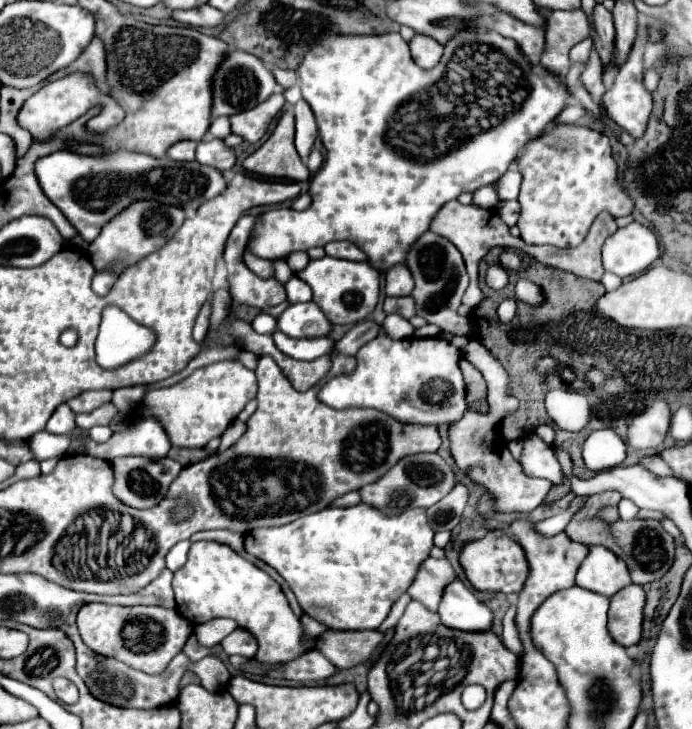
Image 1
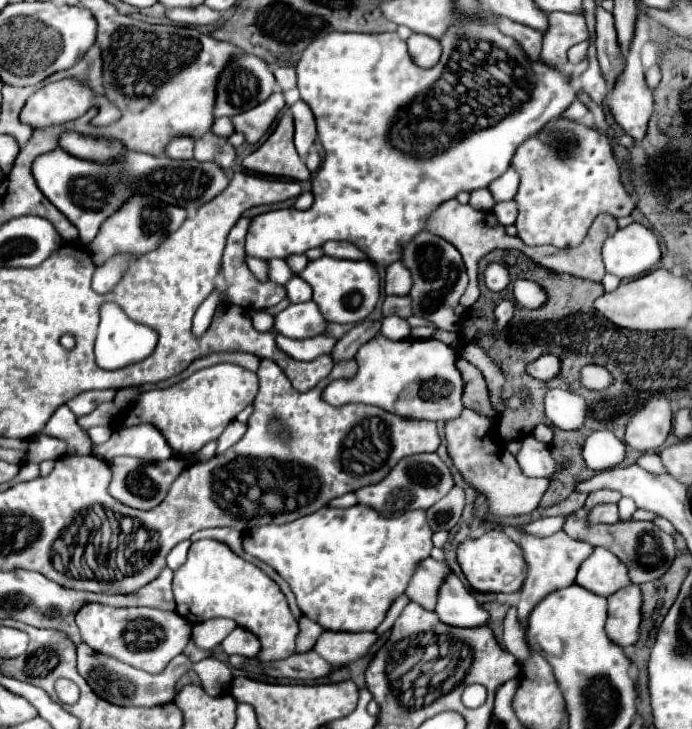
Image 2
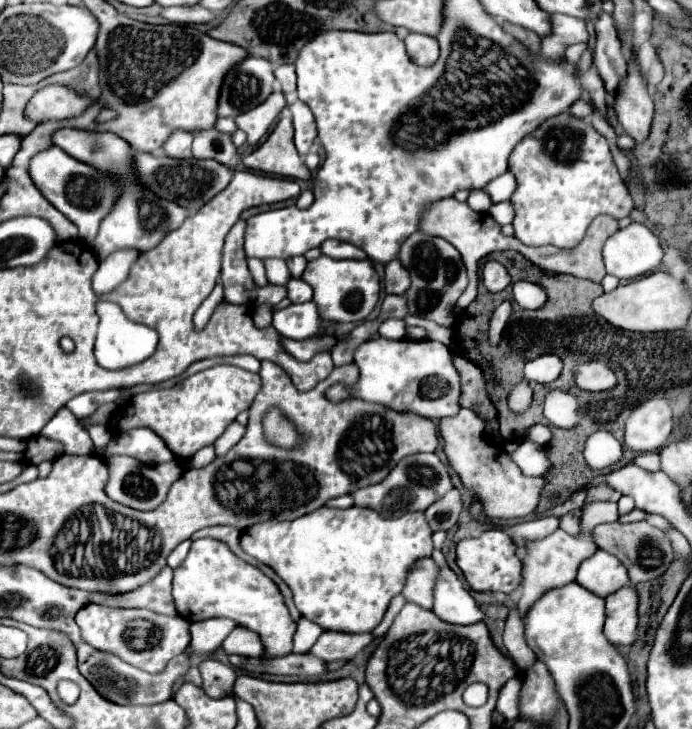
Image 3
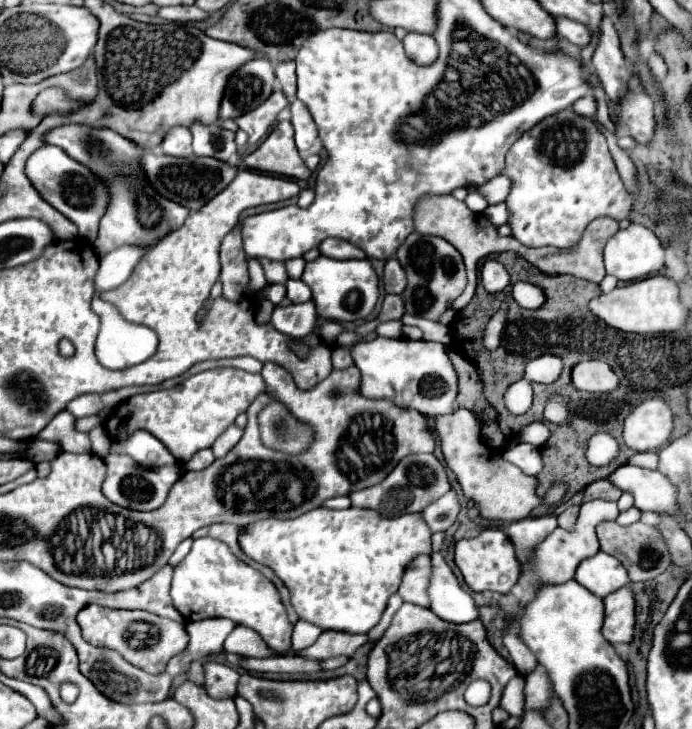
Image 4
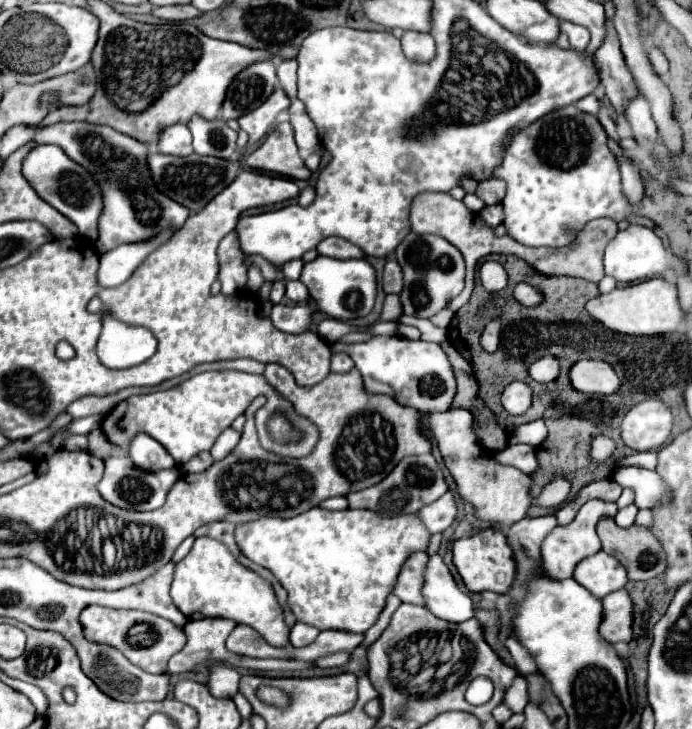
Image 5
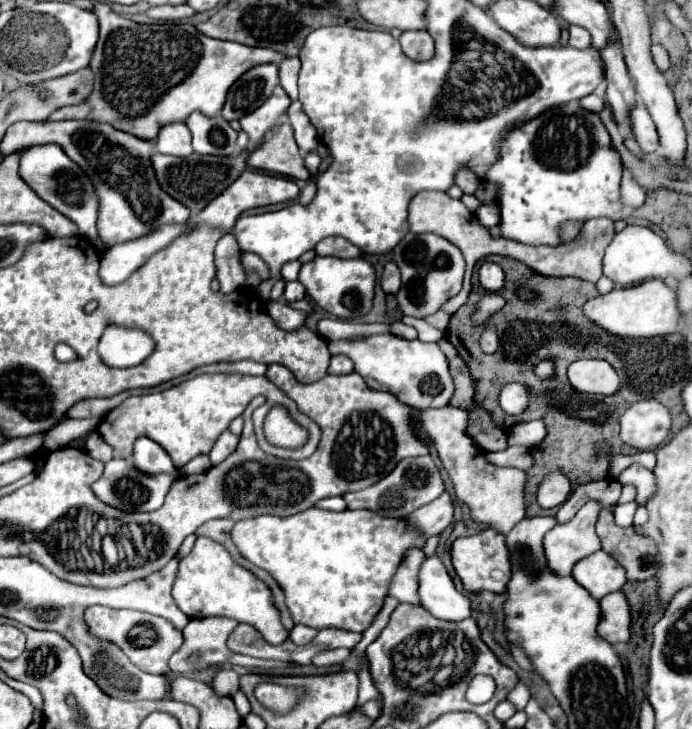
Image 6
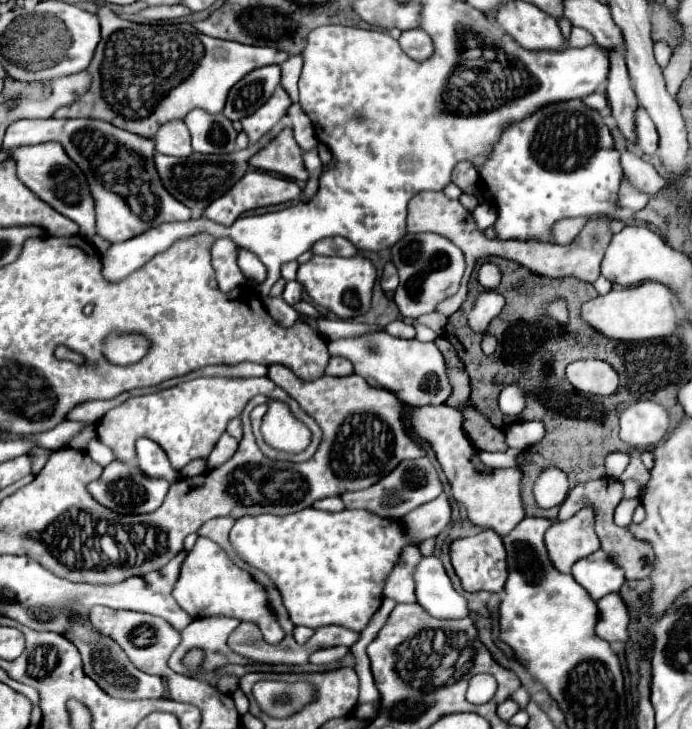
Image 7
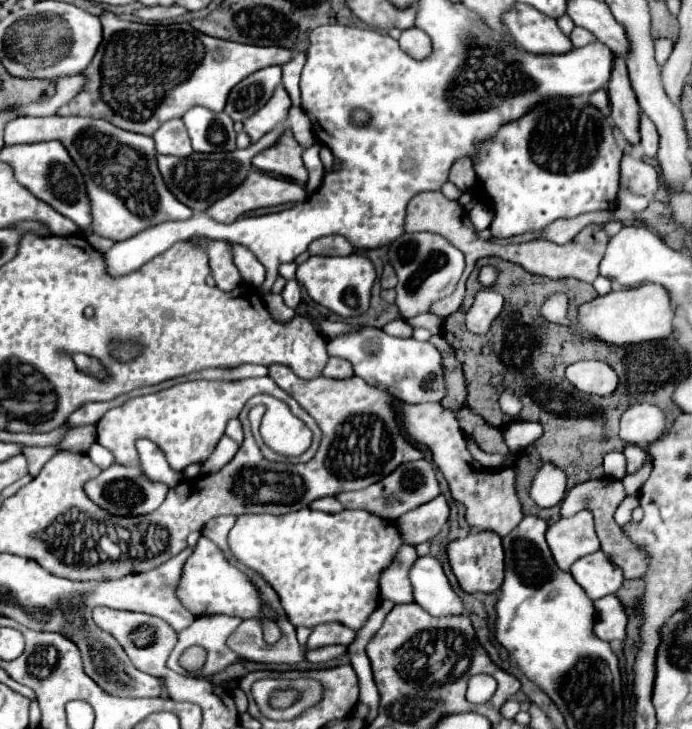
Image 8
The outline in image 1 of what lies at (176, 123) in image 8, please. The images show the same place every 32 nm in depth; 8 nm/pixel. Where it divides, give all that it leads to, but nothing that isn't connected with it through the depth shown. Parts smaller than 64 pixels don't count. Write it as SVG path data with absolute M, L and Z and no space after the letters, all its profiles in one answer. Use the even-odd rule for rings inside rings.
M190 140L176 142L176 144L168 150L168 156L170 156L172 160L194 160L194 154L196 154L196 142L190 142Z

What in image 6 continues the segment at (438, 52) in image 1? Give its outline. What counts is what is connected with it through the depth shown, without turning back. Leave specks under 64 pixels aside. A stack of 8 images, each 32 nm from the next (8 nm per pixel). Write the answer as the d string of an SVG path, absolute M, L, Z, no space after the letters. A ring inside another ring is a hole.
M422 30L402 32L400 44L404 54L416 62L424 62L434 56L434 40L428 32L422 32Z

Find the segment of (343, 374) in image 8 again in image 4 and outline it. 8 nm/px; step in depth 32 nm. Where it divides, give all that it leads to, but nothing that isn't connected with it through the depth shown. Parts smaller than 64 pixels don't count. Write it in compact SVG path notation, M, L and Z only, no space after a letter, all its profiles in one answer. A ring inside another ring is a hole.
M334 346L332 348L332 364L336 370L352 366L352 356L350 356L350 346Z

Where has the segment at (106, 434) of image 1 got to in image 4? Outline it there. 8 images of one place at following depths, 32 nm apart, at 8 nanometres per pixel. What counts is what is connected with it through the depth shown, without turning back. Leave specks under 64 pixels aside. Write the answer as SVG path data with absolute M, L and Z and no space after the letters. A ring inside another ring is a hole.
M96 426L88 434L90 434L90 440L92 440L92 452L102 456L102 458L106 458L110 454L110 440L112 440L110 434L106 432L106 428Z

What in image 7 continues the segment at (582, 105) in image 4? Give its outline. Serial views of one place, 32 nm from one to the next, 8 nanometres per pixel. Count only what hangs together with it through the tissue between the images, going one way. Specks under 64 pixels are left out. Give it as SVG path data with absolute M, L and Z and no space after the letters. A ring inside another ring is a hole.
M598 92L586 96L582 102L584 102L584 106L588 106L588 108L592 108L592 110L598 110L598 112L602 112L602 110L608 106L606 96L604 96L604 94L598 94Z

